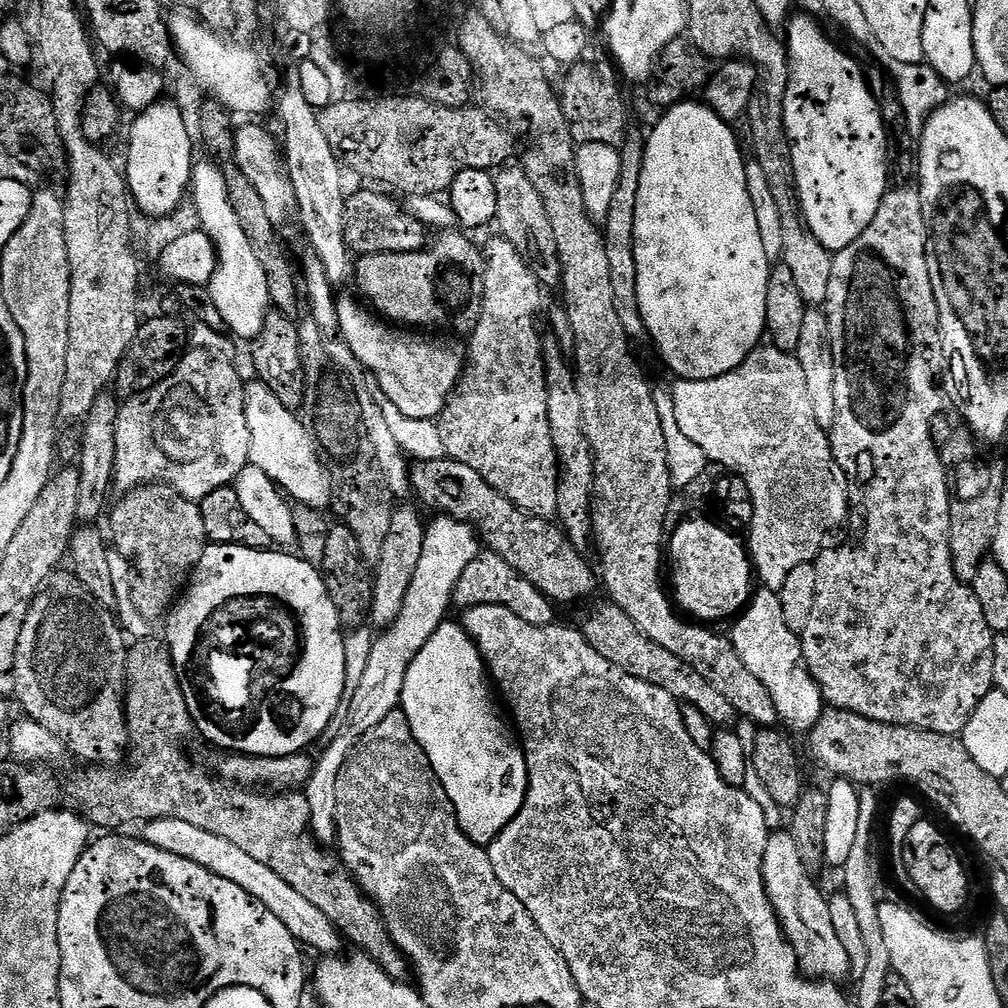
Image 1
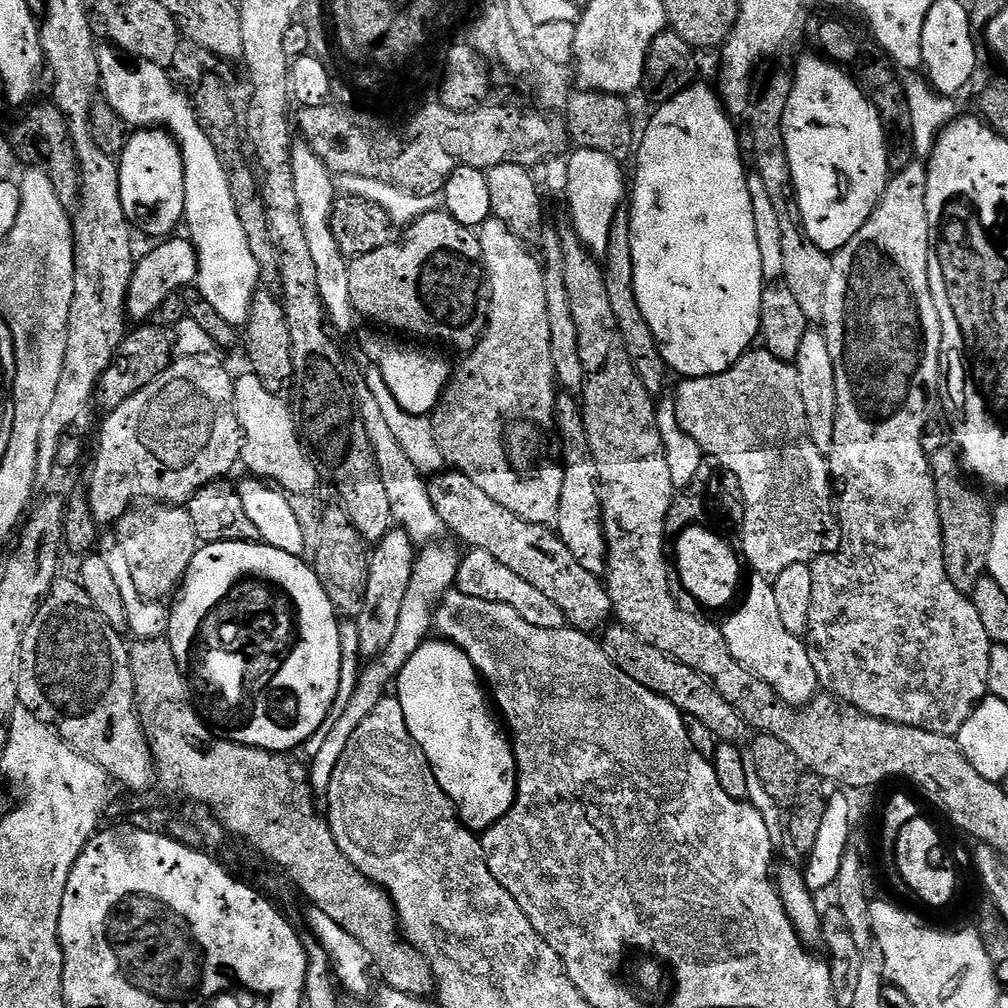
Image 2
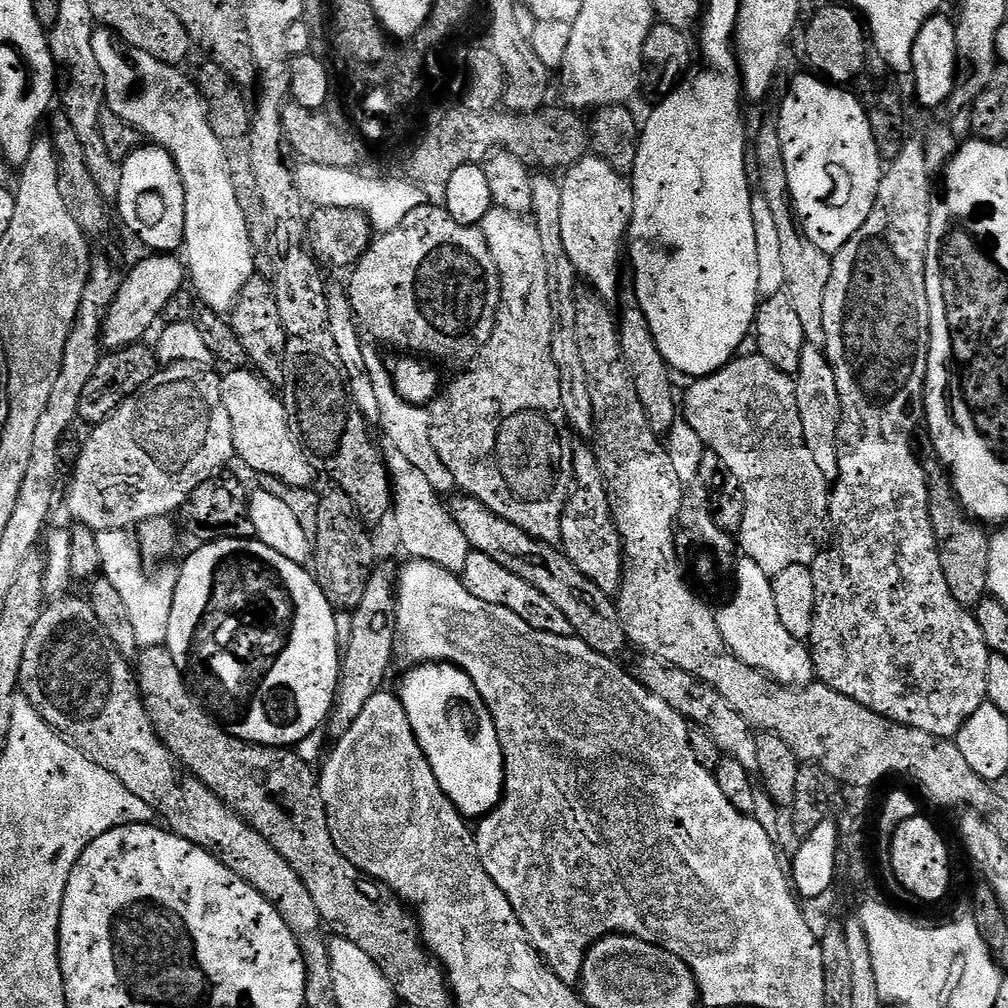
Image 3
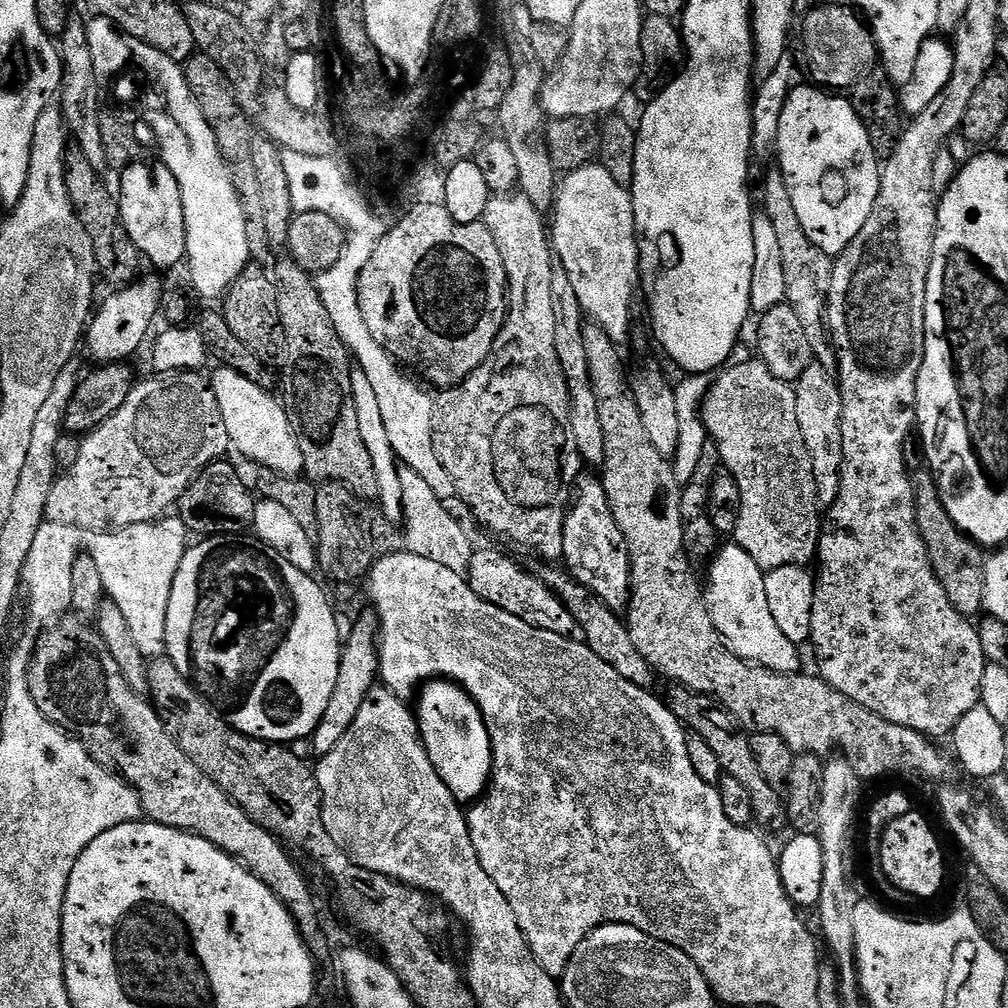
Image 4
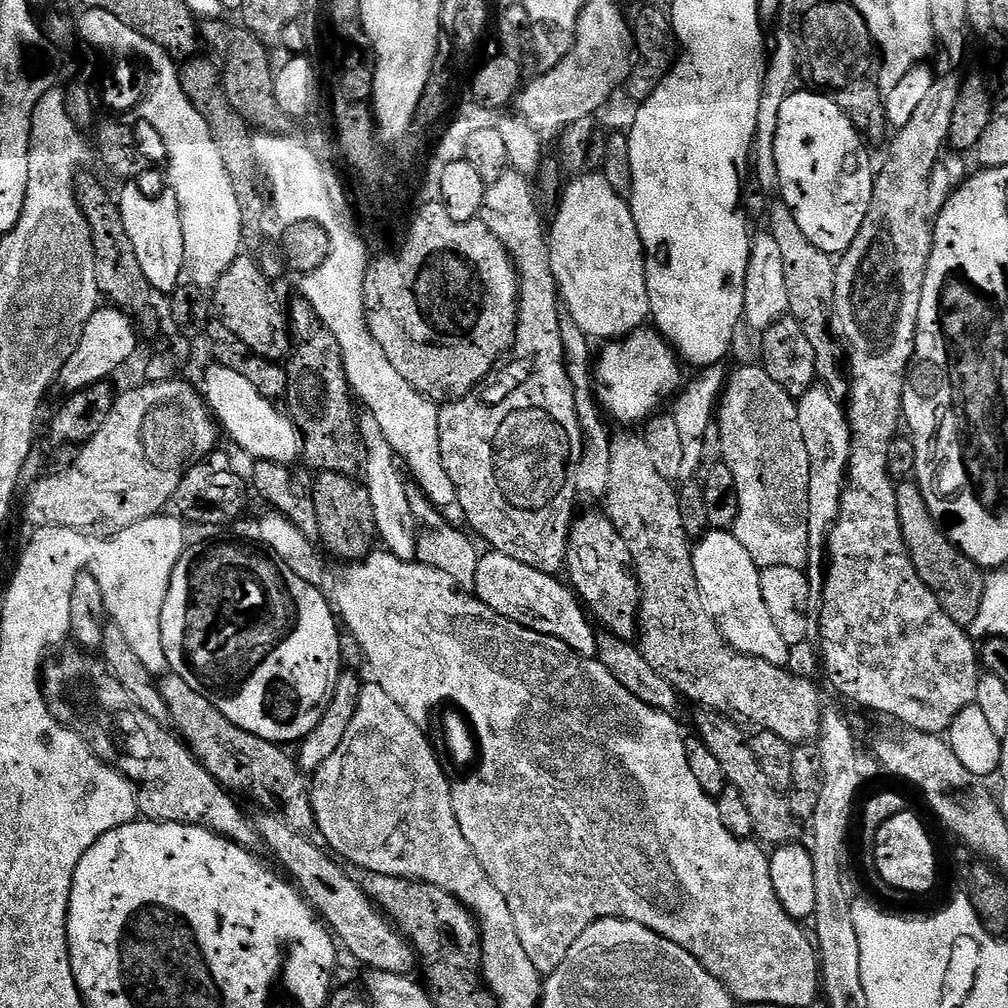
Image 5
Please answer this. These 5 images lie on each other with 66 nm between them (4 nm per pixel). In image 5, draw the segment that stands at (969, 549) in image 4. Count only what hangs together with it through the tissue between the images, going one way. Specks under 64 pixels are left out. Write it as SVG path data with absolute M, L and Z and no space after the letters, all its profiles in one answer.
M915 482L896 484L898 498L898 520L902 526L902 538L908 547L910 558L926 586L938 598L942 610L954 618L961 626L970 626L974 618L978 618L978 610L982 610L982 594L984 593L985 569L977 566L973 560L966 558L962 550L958 550L937 524L926 506L926 498L920 485Z

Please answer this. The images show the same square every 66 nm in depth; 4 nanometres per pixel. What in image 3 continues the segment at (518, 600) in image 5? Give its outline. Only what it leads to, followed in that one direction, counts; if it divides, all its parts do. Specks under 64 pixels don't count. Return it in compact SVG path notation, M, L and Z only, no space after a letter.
M469 551L462 579L466 590L470 590L474 598L482 598L482 602L490 602L494 606L506 606L506 610L514 610L514 614L518 614L522 622L534 626L534 630L559 636L573 635L566 614L562 614L562 610L558 610L558 606L554 606L554 602L550 602L550 598L546 598L542 590L534 590L530 582L518 578L518 574L512 574L510 570L506 570L506 566L500 566L498 562L494 562L494 558L481 552Z

